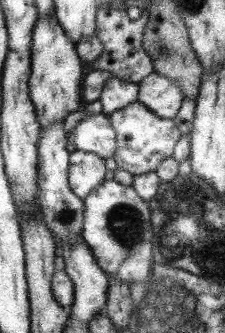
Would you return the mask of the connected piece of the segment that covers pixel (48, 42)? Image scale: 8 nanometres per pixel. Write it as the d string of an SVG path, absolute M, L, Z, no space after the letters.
M56 16L39 18L32 32L31 74L28 80L29 96L34 104L40 128L54 122L64 122L65 118L81 108L82 61L75 50L76 45L65 34Z

